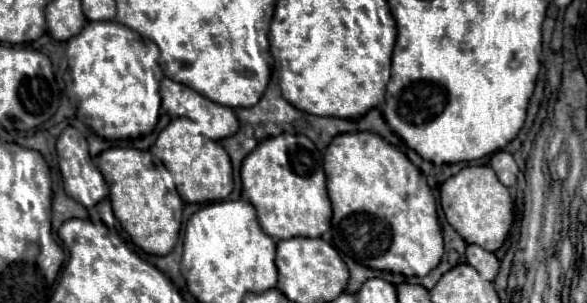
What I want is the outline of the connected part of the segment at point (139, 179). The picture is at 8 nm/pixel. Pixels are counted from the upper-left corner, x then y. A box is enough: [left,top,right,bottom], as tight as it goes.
[94,148,184,254]

